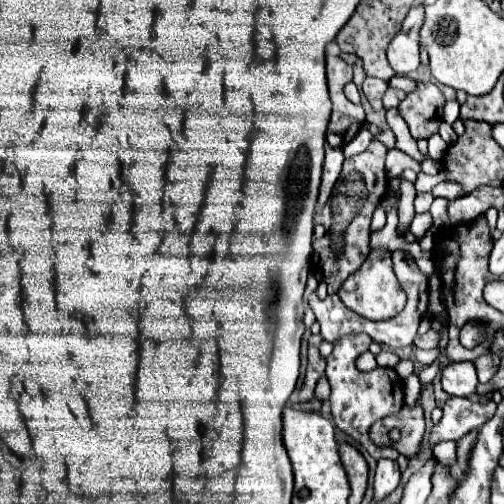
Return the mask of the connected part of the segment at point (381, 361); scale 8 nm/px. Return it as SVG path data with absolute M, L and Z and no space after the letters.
M382 351L380 355L376 355L376 361L380 367L396 367L400 363L400 357L396 353L390 351Z

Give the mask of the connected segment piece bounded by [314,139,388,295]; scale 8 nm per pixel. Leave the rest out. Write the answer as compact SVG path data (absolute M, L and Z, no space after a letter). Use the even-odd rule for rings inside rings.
M372 139L370 147L344 161L344 171L338 183L334 185L332 197L328 201L332 209L332 223L327 228L326 235L314 241L314 253L318 257L318 267L322 279L328 285L328 293L338 293L338 287L366 261L370 253L370 219L386 193L386 175L384 175L384 161L386 161L386 145L378 139Z

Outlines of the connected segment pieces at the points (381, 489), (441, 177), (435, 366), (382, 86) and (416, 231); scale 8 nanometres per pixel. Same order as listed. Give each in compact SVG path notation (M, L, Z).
M378 459L376 477L374 477L374 499L382 499L390 495L400 483L400 469L398 463L392 459Z
M440 171L440 173L436 173L436 175L418 173L418 179L416 179L416 183L414 183L414 185L416 185L416 191L418 191L418 193L422 193L422 191L430 191L434 185L446 181L446 177L448 177L446 171Z
M438 359L432 363L432 365L428 365L428 367L424 367L422 371L420 371L420 381L422 381L422 385L426 385L426 383L430 383L430 381L434 381L434 377L440 373L440 363L438 363Z
M366 77L364 85L362 85L364 95L368 97L368 101L372 103L372 107L374 107L376 111L384 109L384 107L382 107L382 95L384 95L386 87L388 87L388 81L378 79L378 77Z
M430 212L416 214L410 224L409 231L416 237L422 238L432 227L433 219Z

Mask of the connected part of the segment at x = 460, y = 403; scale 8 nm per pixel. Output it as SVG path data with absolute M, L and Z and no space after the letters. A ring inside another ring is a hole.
M450 397L442 409L444 409L444 415L440 423L436 423L430 431L428 449L432 449L440 441L460 439L468 431L482 427L482 423L486 423L496 412L497 404L491 400L486 405L480 405L474 399Z

